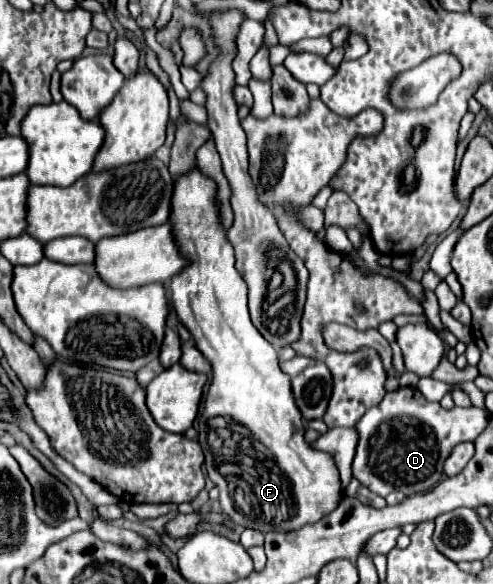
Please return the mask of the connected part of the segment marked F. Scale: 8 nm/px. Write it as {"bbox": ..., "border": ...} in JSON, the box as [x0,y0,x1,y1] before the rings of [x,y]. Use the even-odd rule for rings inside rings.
{"bbox":[169,166,343,532],"border":[[[197,166],[189,168],[185,174],[179,174],[175,176],[175,184],[173,184],[173,198],[171,198],[171,214],[169,214],[169,224],[171,224],[171,230],[173,230],[173,236],[175,236],[175,244],[181,252],[181,256],[187,260],[187,266],[175,274],[171,278],[171,284],[169,284],[169,290],[171,290],[171,300],[173,300],[173,306],[175,306],[175,312],[179,316],[179,322],[191,332],[191,338],[195,340],[195,346],[197,350],[207,358],[207,362],[211,364],[211,372],[213,372],[213,378],[211,378],[211,384],[209,384],[209,392],[205,396],[205,406],[203,406],[203,412],[201,412],[201,418],[199,418],[199,444],[205,452],[205,470],[207,470],[207,476],[209,480],[219,488],[219,504],[221,504],[221,512],[235,524],[243,526],[243,528],[253,528],[253,530],[261,530],[261,532],[289,532],[289,530],[299,530],[301,526],[305,524],[313,524],[313,522],[319,522],[321,518],[325,518],[327,514],[331,514],[331,510],[335,510],[341,502],[341,496],[343,496],[343,488],[341,488],[341,478],[339,478],[339,470],[335,466],[335,460],[331,454],[323,452],[323,450],[315,450],[307,440],[305,440],[305,422],[303,422],[303,416],[301,416],[301,410],[295,406],[295,398],[293,398],[293,390],[291,390],[291,380],[289,376],[279,368],[279,362],[277,362],[277,350],[259,334],[259,330],[253,326],[253,322],[249,320],[249,310],[247,310],[247,284],[243,282],[241,274],[237,272],[235,268],[235,252],[231,248],[231,242],[227,240],[227,230],[223,228],[223,222],[221,222],[221,212],[219,212],[219,200],[217,200],[217,186],[215,186],[215,180],[213,178],[207,178],[207,174],[203,174]],[[214,417],[231,418],[231,420],[237,421],[243,426],[247,426],[251,430],[251,438],[213,438],[213,422]],[[213,450],[239,450],[235,456],[231,458],[217,458],[213,456]]]}

